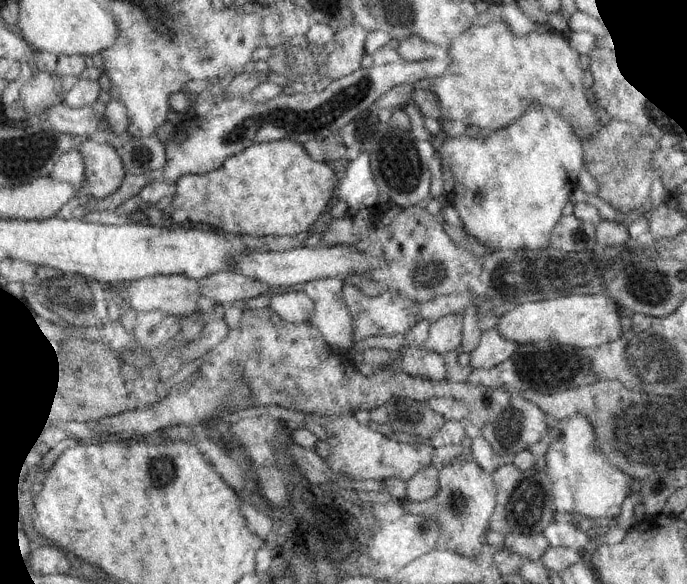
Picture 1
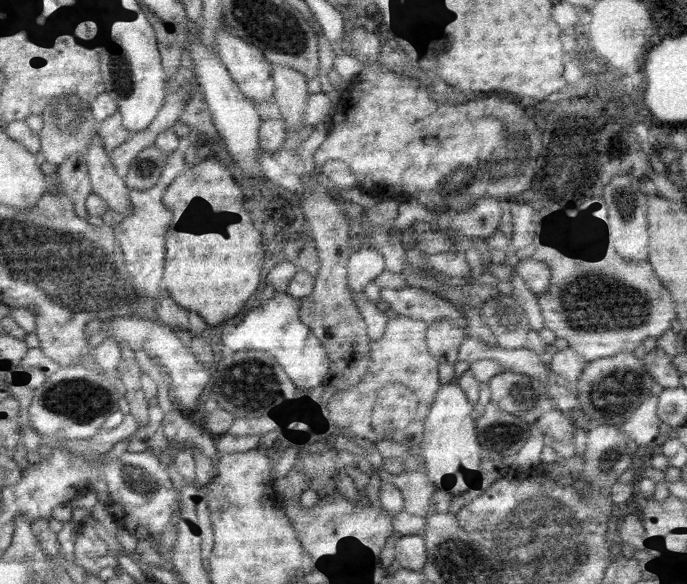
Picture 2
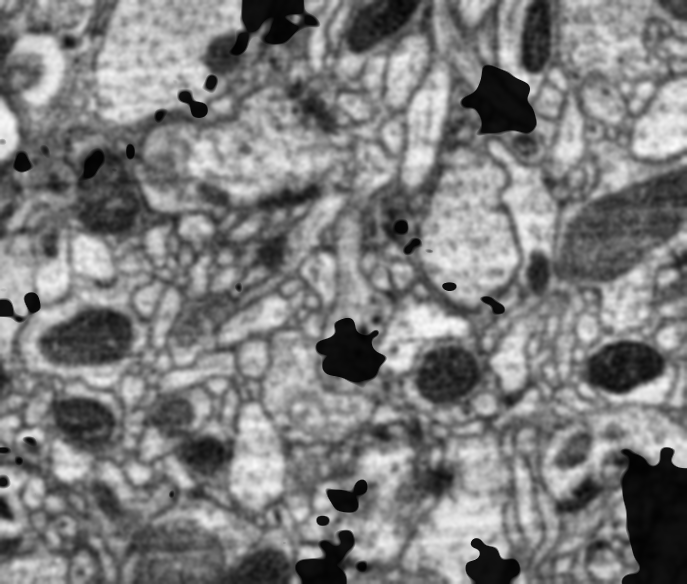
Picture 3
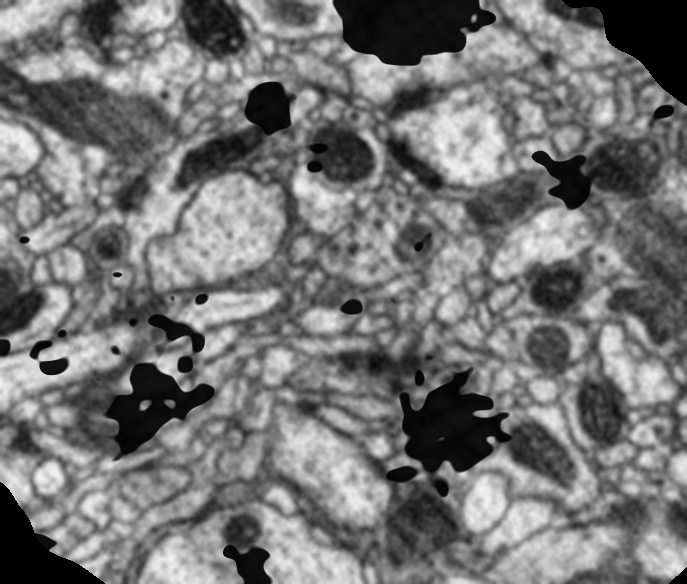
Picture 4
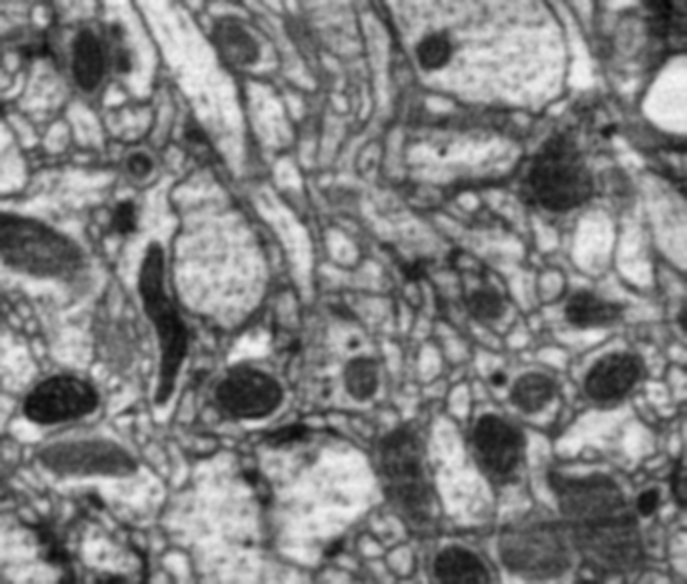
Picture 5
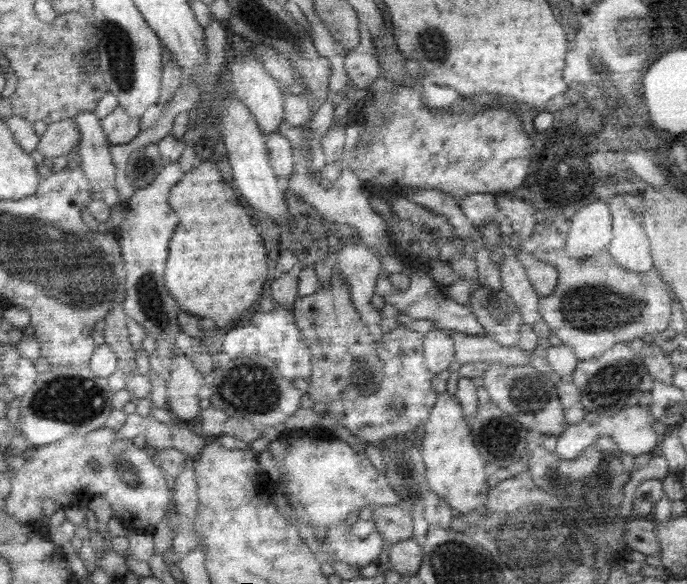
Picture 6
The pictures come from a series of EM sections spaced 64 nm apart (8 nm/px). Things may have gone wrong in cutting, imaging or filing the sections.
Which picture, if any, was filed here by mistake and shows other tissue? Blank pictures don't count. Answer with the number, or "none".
none

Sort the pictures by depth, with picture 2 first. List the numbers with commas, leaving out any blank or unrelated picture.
2, 3, 6, 4, 5, 1

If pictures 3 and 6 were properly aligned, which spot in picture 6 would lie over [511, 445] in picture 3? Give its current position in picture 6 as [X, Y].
[195, 465]

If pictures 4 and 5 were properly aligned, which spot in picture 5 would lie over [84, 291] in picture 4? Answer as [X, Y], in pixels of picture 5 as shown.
[154, 116]

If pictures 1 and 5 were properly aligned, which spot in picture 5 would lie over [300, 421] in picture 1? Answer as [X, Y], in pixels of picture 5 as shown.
[444, 201]

